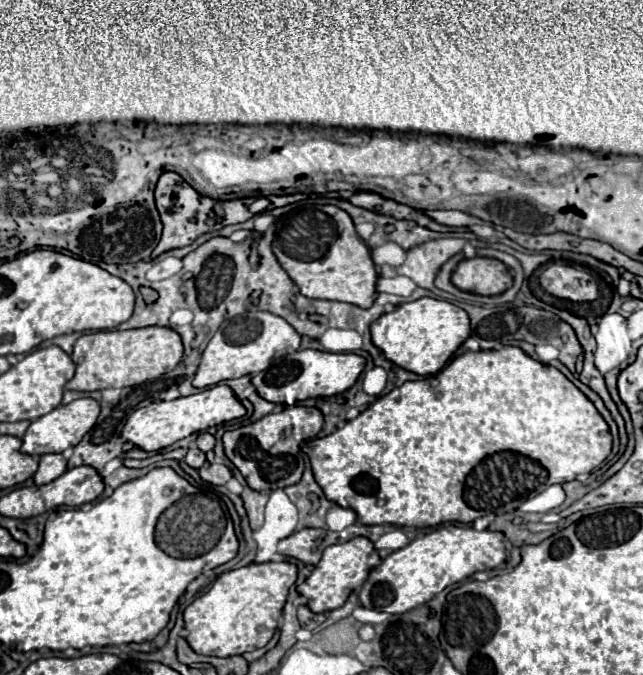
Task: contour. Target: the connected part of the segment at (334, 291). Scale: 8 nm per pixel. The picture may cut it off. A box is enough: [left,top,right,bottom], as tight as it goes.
[272,205,378,309]

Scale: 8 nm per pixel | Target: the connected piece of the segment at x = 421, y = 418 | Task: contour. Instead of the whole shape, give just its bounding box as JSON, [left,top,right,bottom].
[302,347,612,529]

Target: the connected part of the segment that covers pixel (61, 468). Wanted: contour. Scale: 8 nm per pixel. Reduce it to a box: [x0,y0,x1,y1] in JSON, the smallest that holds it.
[34,455,66,485]

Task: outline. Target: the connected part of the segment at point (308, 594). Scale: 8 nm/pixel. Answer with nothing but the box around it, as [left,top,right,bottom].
[298,537,380,613]

